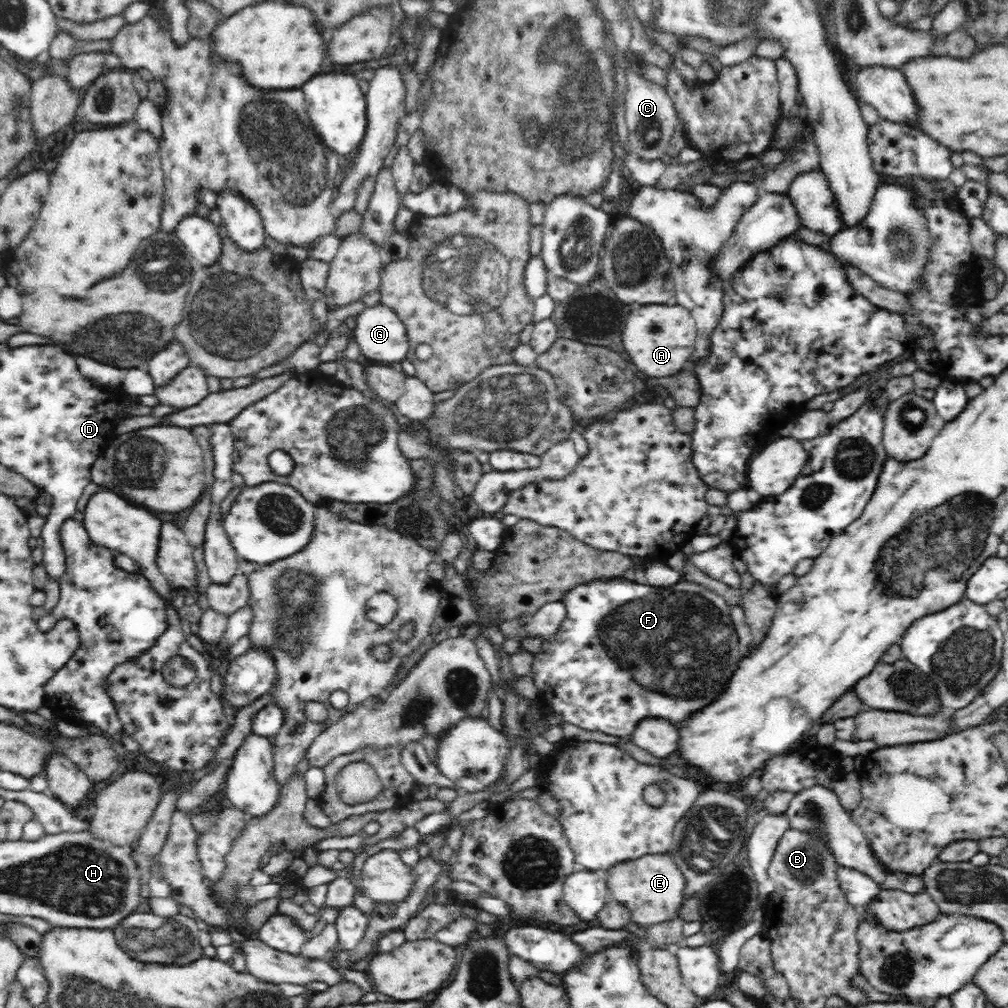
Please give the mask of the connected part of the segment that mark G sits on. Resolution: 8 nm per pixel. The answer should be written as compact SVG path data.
M380 304L364 307L357 317L354 338L368 360L397 365L407 358L410 344L407 329L390 307Z

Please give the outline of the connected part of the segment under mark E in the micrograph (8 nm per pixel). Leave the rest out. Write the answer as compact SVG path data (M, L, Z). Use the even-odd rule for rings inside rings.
M667 853L646 854L644 857L631 861L618 862L606 870L606 874L606 882L614 900L630 908L631 923L636 922L633 927L638 930L676 918L676 912L683 905L684 896L682 894L686 881L682 870Z

